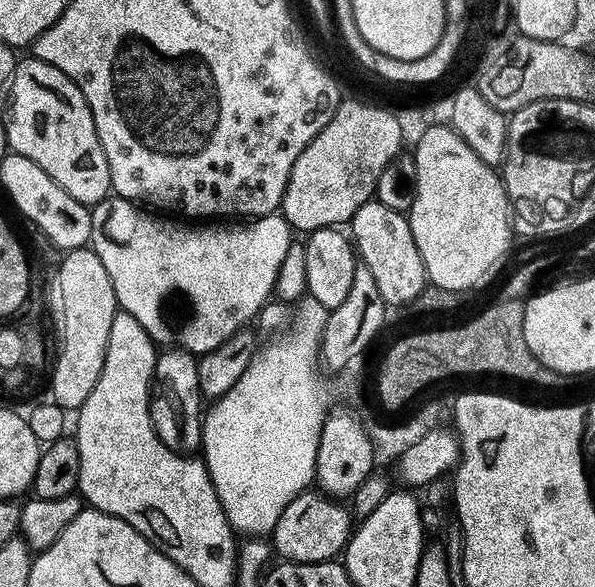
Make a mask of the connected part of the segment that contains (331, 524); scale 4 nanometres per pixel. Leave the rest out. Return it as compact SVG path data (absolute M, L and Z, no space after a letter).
M304 491L287 504L285 511L281 511L269 534L269 544L278 556L280 553L283 561L321 563L336 560L346 550L352 531L352 510L346 504L318 491Z

